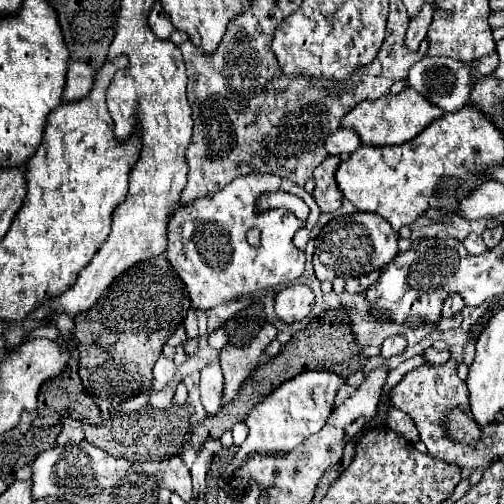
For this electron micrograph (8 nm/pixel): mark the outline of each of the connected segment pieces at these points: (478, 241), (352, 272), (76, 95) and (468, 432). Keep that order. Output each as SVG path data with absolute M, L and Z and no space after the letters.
M469 234L463 244L465 244L467 252L473 254L473 256L477 256L477 254L481 254L481 252L487 250L487 246L485 246L485 242L483 242L483 238L479 234Z
M353 212L349 216L337 216L323 226L321 234L315 238L313 268L315 276L323 280L335 280L337 276L363 276L377 268L383 268L397 256L397 234L383 216Z
M71 62L67 72L67 84L63 92L65 102L77 102L87 96L87 92L93 88L95 82L95 70L85 62Z
M449 412L449 434L463 444L475 444L475 440L479 438L479 430L475 426L475 422L471 422L471 418L467 414L461 412Z

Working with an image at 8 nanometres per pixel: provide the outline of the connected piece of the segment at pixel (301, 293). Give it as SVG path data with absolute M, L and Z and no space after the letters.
M293 284L277 294L275 312L283 322L291 324L303 320L311 312L313 304L315 304L313 290L303 284Z

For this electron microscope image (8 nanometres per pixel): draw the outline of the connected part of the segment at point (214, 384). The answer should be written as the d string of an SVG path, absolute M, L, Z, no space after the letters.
M219 360L201 368L201 402L207 414L215 414L219 410L221 384L223 384L223 374Z

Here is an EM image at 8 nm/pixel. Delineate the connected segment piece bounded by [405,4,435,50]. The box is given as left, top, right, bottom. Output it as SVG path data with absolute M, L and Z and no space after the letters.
M425 4L425 8L421 8L421 12L417 12L417 16L411 18L409 28L407 28L407 38L405 38L407 48L411 50L419 48L419 42L427 36L427 28L433 20L433 12L435 12L433 4Z

